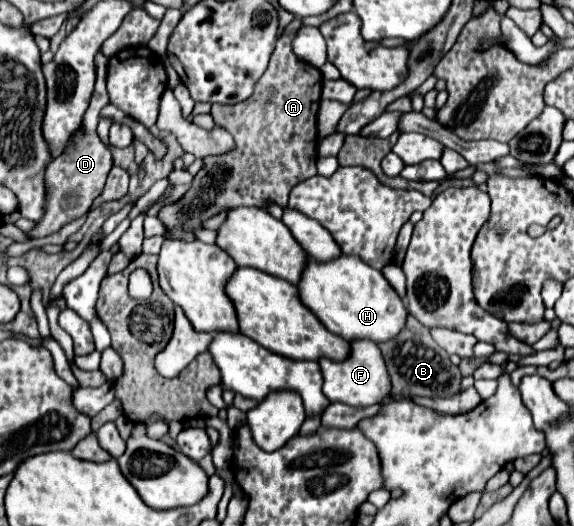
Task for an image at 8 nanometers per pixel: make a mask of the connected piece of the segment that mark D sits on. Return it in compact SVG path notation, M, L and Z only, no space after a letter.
M98 50L96 54L96 88L90 100L90 106L82 118L80 128L72 134L72 138L68 140L64 152L60 156L56 156L50 166L46 168L46 184L48 184L48 212L44 214L44 218L38 221L38 226L34 230L27 233L30 238L45 237L54 232L58 232L64 224L84 216L92 202L102 194L104 190L104 182L106 176L112 168L112 154L108 150L108 146L100 140L96 126L98 126L98 118L100 118L100 110L110 102L108 100L108 92L106 92L106 68L108 68L108 58L102 54L102 50Z

